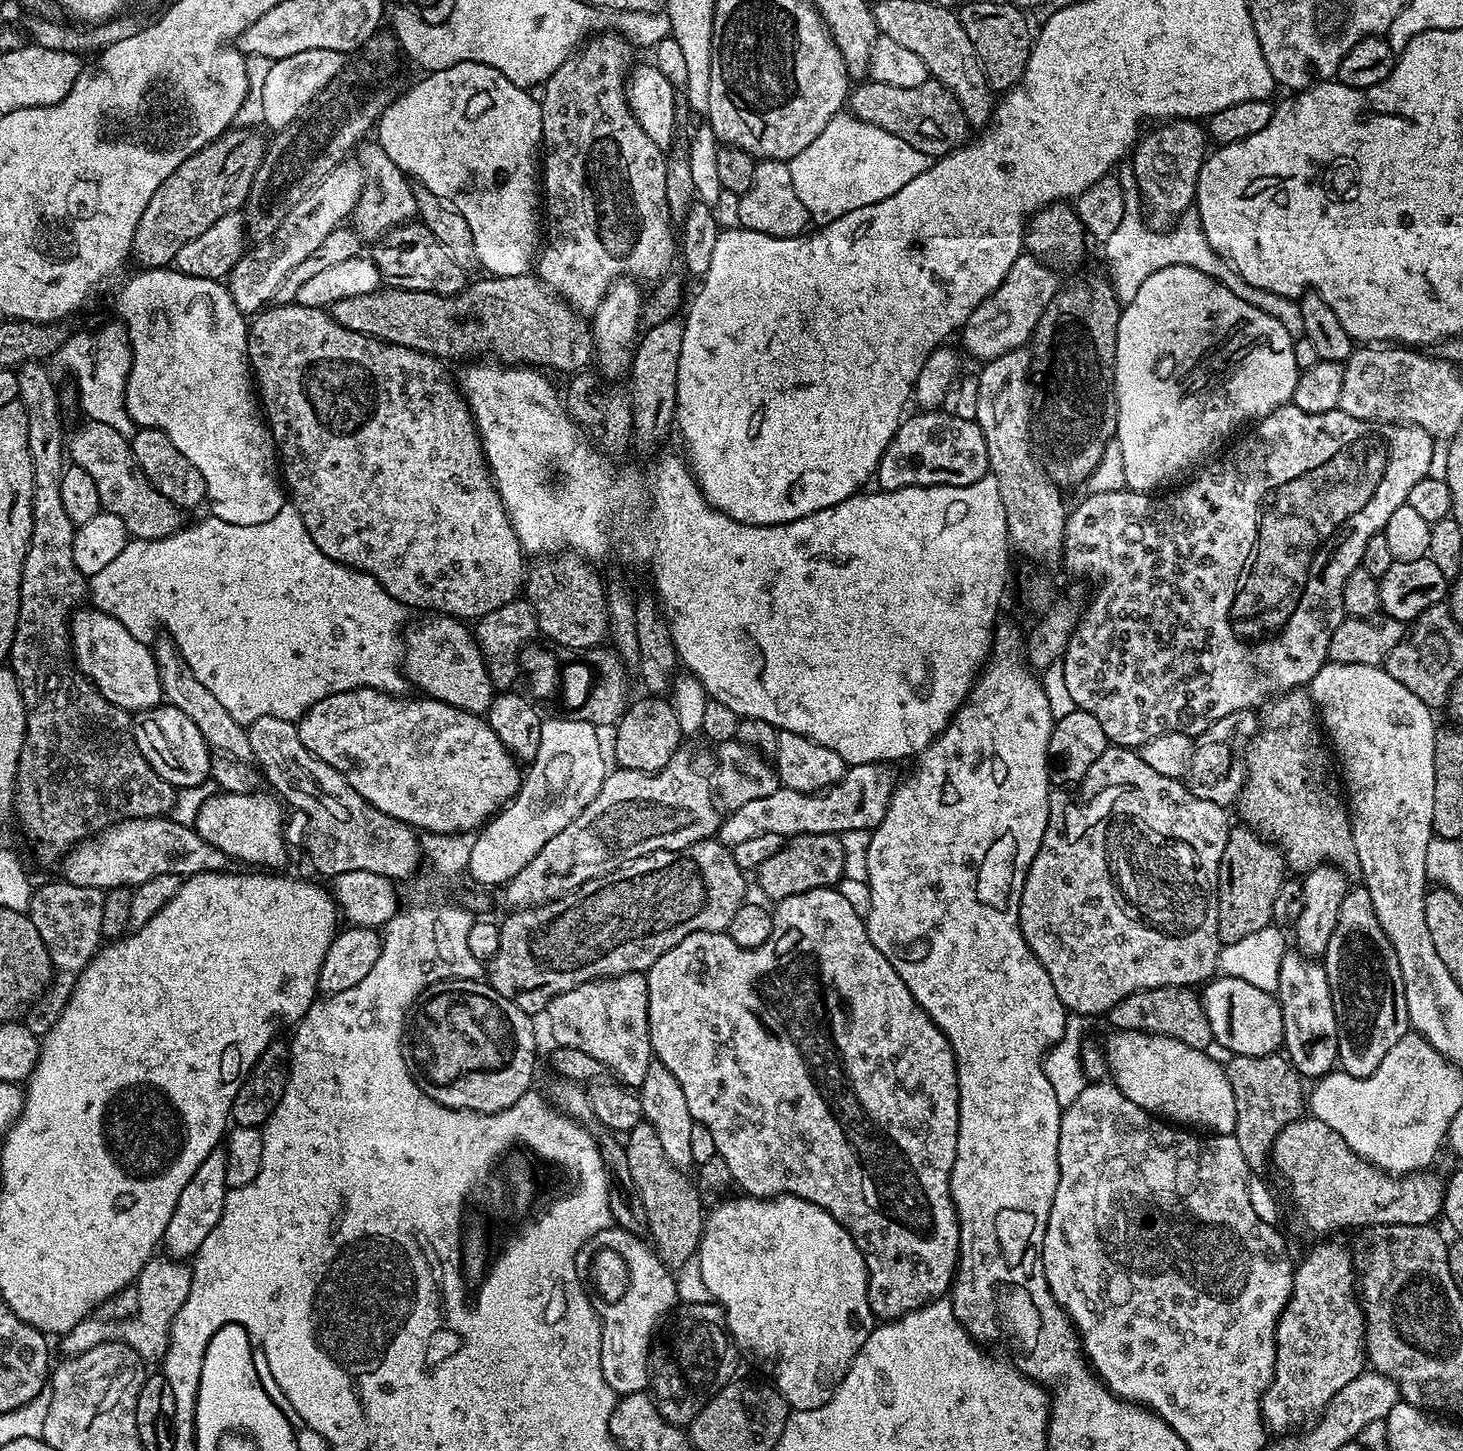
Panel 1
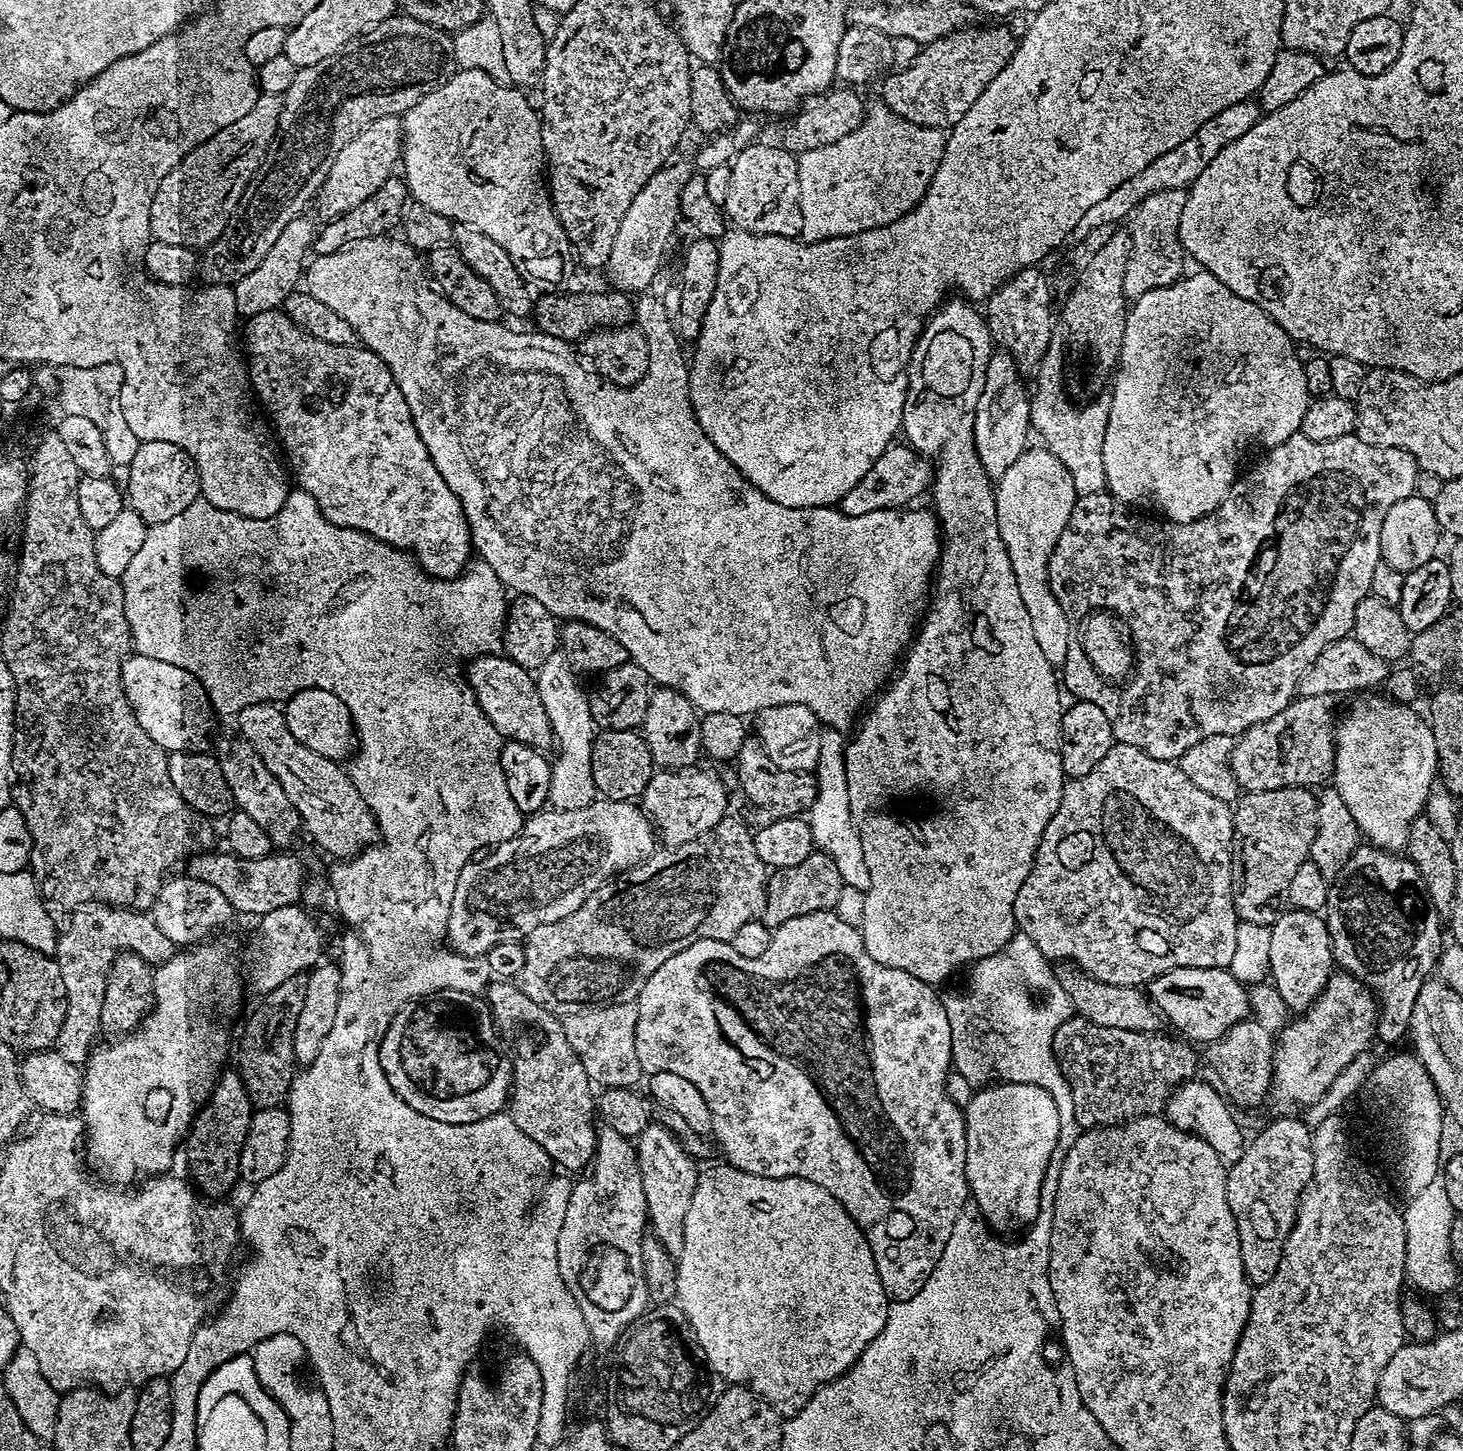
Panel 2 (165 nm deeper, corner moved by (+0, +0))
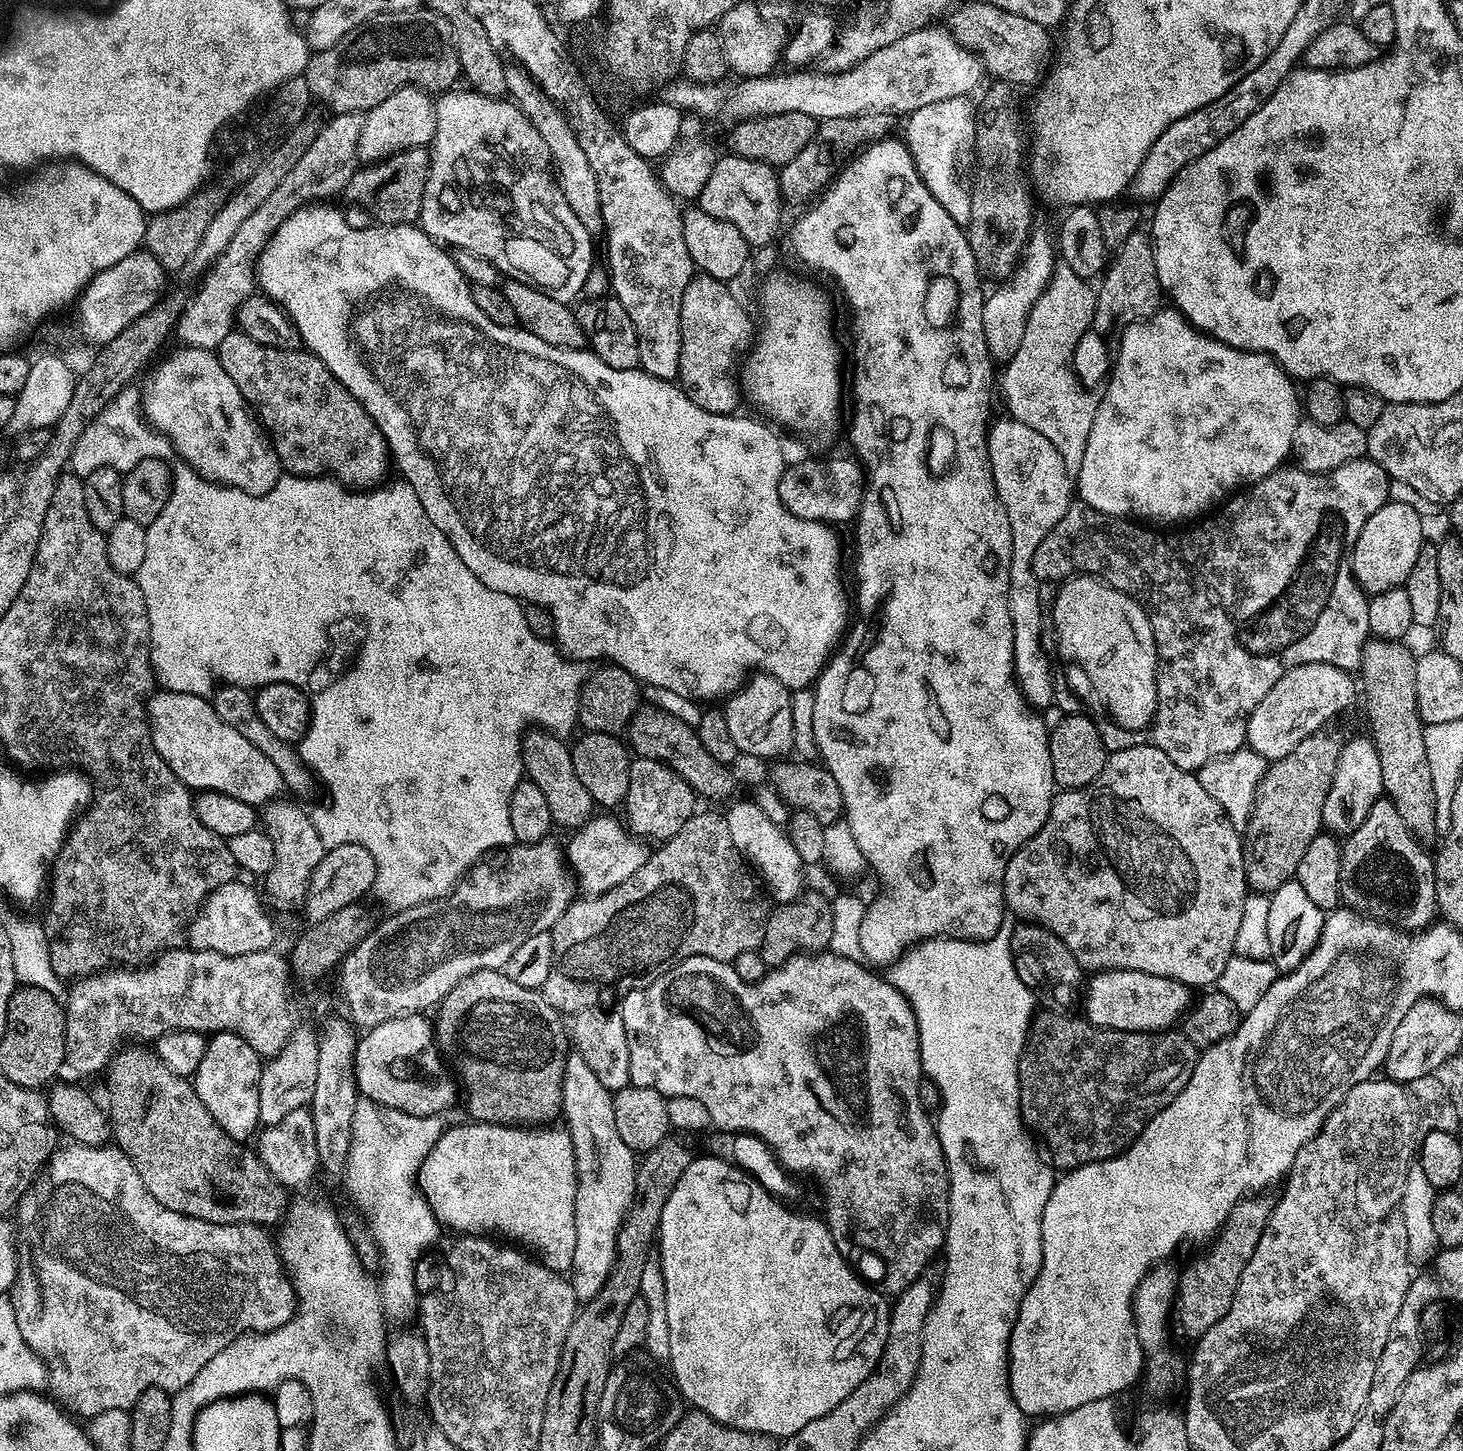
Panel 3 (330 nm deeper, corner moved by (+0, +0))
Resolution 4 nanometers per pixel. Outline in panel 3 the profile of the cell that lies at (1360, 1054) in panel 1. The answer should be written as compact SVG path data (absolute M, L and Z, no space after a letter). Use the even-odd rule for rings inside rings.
M1381 798L1370 806L1366 822L1358 826L1352 835L1343 841L1340 853L1340 898L1347 907L1371 916L1373 920L1382 920L1406 932L1419 932L1437 919L1436 907L1436 866L1433 857L1423 843L1409 832L1408 827L1394 810L1394 802Z

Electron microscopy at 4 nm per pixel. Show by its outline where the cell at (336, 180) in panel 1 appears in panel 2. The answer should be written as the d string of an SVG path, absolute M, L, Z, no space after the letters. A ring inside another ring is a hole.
M383 116L363 128L334 158L328 175L324 177L324 184L318 191L320 208L325 212L325 217L340 216L346 210L358 206L370 198L393 175L392 168L402 160L402 120L400 116Z

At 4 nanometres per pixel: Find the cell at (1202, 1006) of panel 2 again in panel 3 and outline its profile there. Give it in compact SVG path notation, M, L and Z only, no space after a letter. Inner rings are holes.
M1105 968L1087 977L1082 989L1083 1019L1096 1028L1113 1028L1123 1032L1162 1032L1187 1013L1194 1000L1193 989L1187 984L1162 978L1154 974L1142 974L1138 970Z

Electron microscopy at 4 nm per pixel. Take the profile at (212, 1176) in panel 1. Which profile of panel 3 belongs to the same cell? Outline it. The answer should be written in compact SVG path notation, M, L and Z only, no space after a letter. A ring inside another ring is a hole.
M217 1032L207 1037L205 1054L194 1075L196 1093L198 1098L202 1098L202 1106L210 1110L214 1122L218 1122L226 1134L241 1142L247 1141L247 1136L251 1137L260 1124L258 1082L261 1067L261 1056L242 1037L233 1032Z

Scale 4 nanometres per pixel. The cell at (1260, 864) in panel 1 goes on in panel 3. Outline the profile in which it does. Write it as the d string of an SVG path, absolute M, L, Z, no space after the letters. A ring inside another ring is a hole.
M1321 730L1302 738L1286 758L1271 761L1264 771L1256 799L1252 801L1252 817L1242 836L1244 869L1253 893L1274 893L1278 886L1293 879L1302 854L1306 854L1306 846L1321 835L1322 806L1326 806L1326 794L1330 794L1330 782L1345 741L1343 735L1328 731Z

